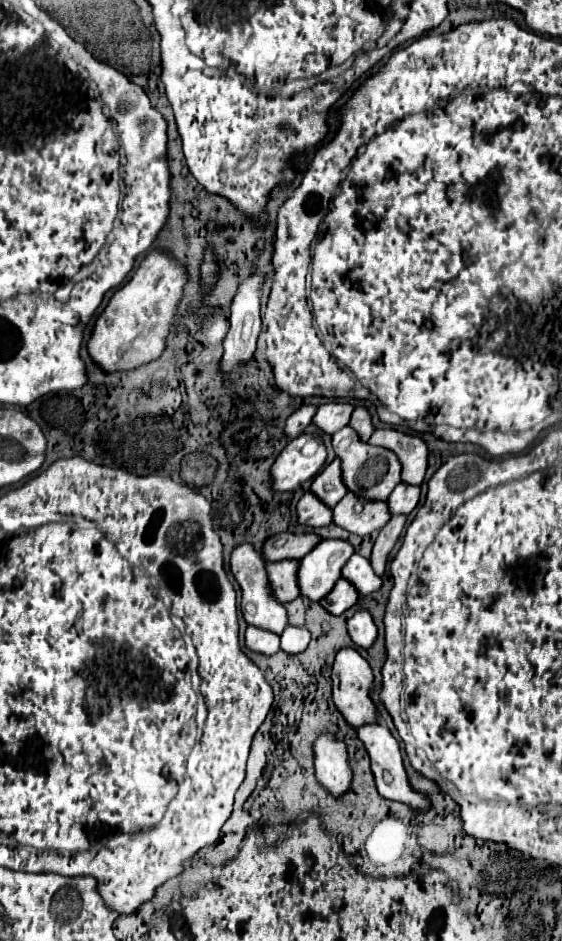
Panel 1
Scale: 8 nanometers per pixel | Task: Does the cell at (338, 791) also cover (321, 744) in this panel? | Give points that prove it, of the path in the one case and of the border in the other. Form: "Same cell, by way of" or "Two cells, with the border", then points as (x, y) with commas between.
Same cell, by way of (332, 783)

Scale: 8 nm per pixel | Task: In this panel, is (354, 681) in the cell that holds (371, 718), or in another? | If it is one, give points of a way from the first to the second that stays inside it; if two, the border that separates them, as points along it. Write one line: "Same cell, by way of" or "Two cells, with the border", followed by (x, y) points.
Same cell, by way of (344, 684)

